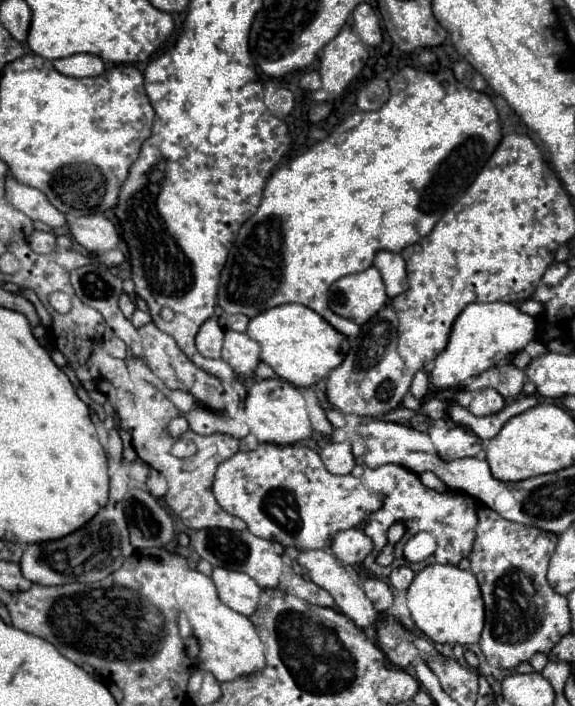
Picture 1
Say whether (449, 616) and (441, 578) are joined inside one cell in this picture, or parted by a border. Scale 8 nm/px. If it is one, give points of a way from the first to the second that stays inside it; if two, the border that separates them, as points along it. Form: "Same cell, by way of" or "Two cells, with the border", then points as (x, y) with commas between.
Same cell, by way of (440, 594)

